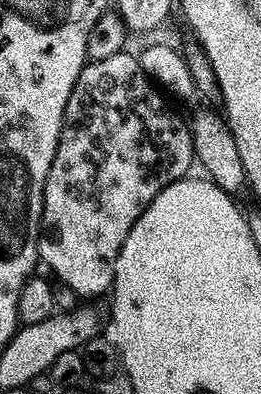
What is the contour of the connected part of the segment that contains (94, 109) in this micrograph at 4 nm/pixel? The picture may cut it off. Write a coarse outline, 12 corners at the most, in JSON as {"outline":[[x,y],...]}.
{"outline":[[123,50],[76,78],[38,258],[111,291],[132,226],[196,160]]}

